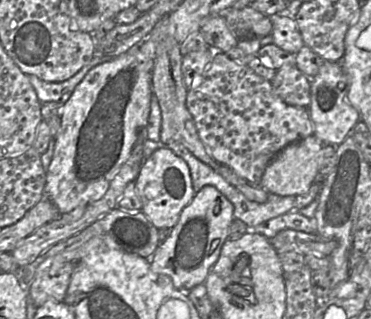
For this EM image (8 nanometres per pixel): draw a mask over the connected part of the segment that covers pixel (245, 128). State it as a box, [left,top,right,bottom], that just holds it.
[186,52,314,185]

